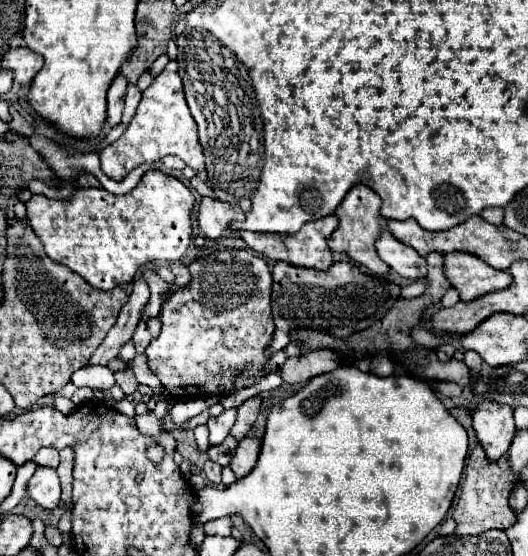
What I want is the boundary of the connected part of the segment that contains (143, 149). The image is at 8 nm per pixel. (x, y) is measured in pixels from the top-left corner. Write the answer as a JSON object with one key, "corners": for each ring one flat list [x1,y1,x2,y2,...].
{"corners":[[170,61,166,65,166,69,142,93,142,101,140,101,136,115,130,121,126,133,118,141,114,141,112,145,108,145,100,151,100,163,102,163,102,171,110,179,122,181,138,165,160,161,166,155,178,155,188,167,198,171,198,175,204,173,205,158,200,141,198,141,198,129,190,115,190,109,186,107,176,61]]}

